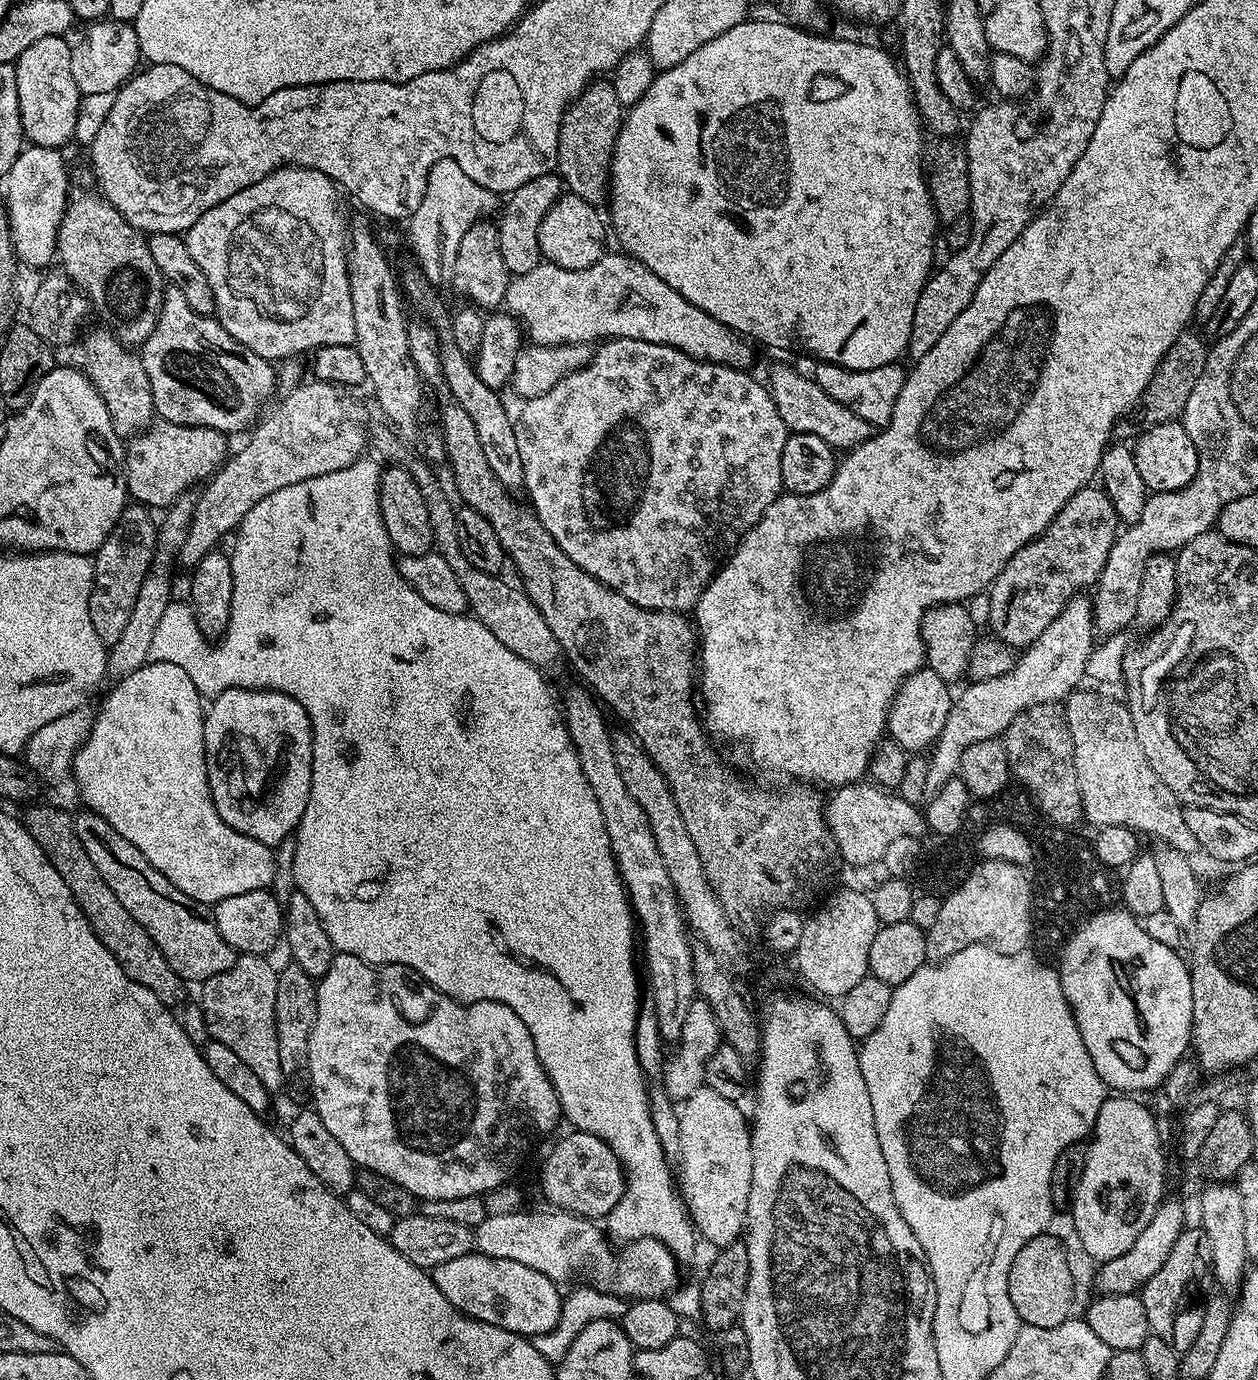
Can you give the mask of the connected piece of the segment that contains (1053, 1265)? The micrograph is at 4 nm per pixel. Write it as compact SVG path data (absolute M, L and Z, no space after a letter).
M1044 1233L1036 1235L1018 1250L1007 1275L1007 1289L1023 1325L1049 1329L1061 1325L1071 1317L1076 1289L1066 1259L1063 1244L1056 1237Z

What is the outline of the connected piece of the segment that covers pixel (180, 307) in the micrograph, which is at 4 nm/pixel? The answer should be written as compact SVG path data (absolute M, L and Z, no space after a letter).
M171 286L165 287L158 322L150 338L146 338L139 349L138 355L144 363L146 378L150 378L156 416L175 424L213 428L225 434L240 432L243 428L251 429L254 421L261 415L260 407L271 398L272 391L276 388L276 374L269 361L254 354L254 350L242 346L242 342L235 340L215 315L203 316L190 310L182 290Z

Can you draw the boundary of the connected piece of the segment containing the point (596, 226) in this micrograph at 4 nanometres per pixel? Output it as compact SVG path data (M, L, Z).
M571 194L561 195L560 199L550 206L546 218L542 218L542 226L538 226L538 246L540 255L549 264L556 264L566 270L582 270L602 255L600 244L610 240L610 232L606 220L600 217L601 209L595 204Z

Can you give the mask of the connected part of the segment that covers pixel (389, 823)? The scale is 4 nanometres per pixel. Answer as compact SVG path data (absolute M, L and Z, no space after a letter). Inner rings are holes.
M358 459L345 468L306 482L294 482L294 486L282 486L282 490L274 490L274 494L262 498L262 502L258 502L258 506L254 506L240 523L234 536L236 545L230 548L234 590L230 622L217 643L221 644L217 648L208 645L211 644L209 637L201 634L192 617L191 603L173 602L166 606L162 622L154 626L149 661L174 662L174 666L182 666L204 698L215 698L228 688L266 688L269 692L286 694L302 705L312 723L312 785L306 810L294 833L293 876L296 891L304 894L314 906L333 949L354 954L354 958L362 958L377 966L401 964L460 1004L489 1000L510 1006L510 1010L526 1022L526 1030L530 1030L534 1038L534 1050L540 1065L548 1071L550 1082L560 1098L563 1119L569 1120L577 1132L589 1132L607 1140L626 1169L622 1198L606 1218L613 1236L623 1242L635 1242L649 1236L661 1240L675 1254L677 1261L692 1260L696 1256L698 1233L684 1207L673 1165L672 1168L668 1165L671 1164L670 1157L662 1150L662 1142L658 1142L658 1133L654 1131L648 1105L650 1088L644 1085L646 1077L640 1069L634 1044L636 1019L642 1007L640 980L636 977L638 932L634 927L634 909L612 857L598 798L594 798L594 790L590 790L590 782L586 782L586 774L582 774L576 747L568 737L557 697L556 700L552 697L544 681L545 673L507 649L471 615L446 613L430 606L400 576L398 560L380 513L382 468L368 459Z

